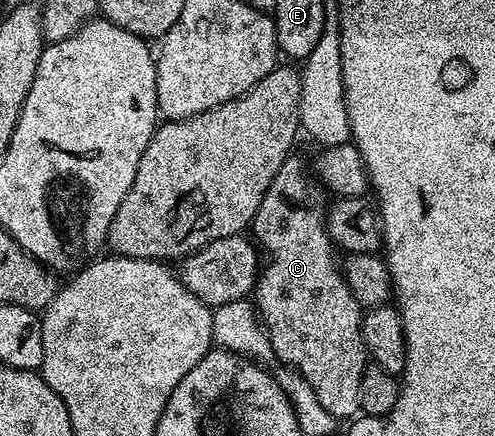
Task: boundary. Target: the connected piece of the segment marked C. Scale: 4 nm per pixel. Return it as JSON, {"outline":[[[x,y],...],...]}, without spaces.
{"outline":[[[297,154],[279,166],[279,174],[271,182],[263,202],[251,225],[251,236],[258,249],[270,252],[273,257],[260,269],[255,287],[255,307],[259,319],[269,336],[269,345],[273,347],[273,356],[281,359],[282,365],[294,368],[315,390],[319,403],[334,418],[349,416],[353,418],[361,412],[359,402],[359,382],[367,367],[367,357],[361,337],[361,318],[363,307],[345,281],[339,260],[333,257],[335,245],[325,226],[327,215],[327,192],[324,187],[305,169]]]}

